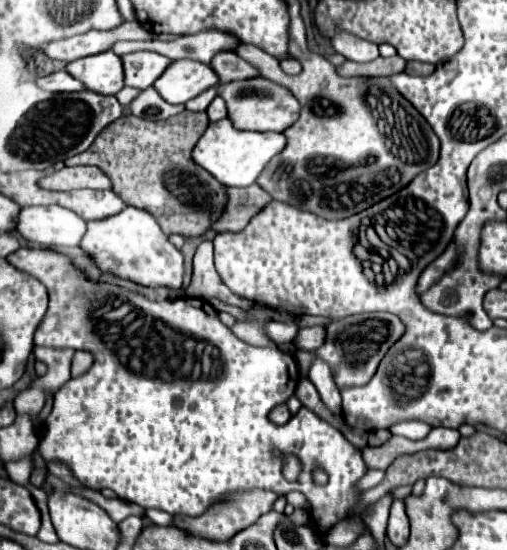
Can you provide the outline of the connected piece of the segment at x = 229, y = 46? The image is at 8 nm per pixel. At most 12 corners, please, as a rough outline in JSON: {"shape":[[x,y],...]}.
{"shape":[[223,31],[175,41],[119,41],[115,55],[155,51],[169,59],[211,63],[239,41]]}

